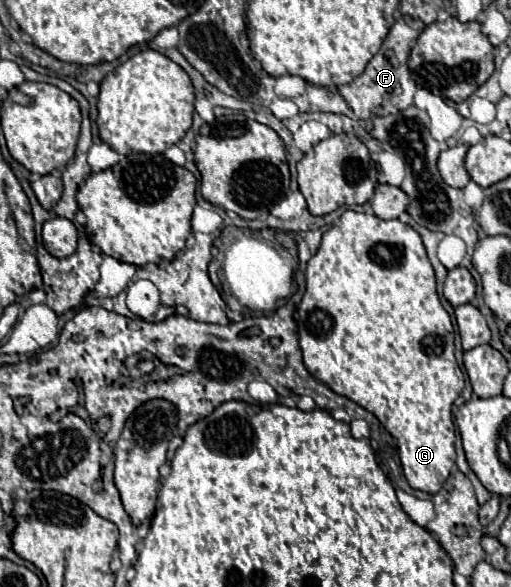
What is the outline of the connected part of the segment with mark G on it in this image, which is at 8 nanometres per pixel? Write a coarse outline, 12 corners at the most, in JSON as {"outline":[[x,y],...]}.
{"outline":[[345,211],[297,309],[309,373],[435,495],[465,377],[417,231]]}

